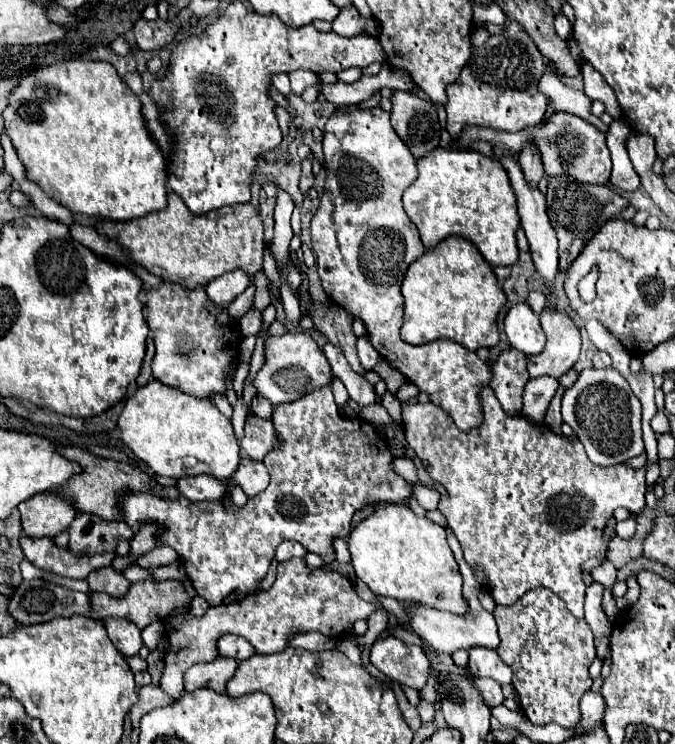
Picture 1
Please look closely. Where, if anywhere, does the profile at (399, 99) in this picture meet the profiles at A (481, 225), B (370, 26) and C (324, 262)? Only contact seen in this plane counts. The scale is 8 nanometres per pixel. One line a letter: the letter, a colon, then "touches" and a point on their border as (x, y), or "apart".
A: touches (428, 152)
B: apart
C: touches (400, 137)

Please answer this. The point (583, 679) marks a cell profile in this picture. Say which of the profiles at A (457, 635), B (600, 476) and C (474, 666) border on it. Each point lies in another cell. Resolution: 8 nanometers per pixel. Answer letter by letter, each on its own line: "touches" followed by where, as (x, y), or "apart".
A: touches (497, 630)
B: touches (552, 592)
C: touches (506, 664)

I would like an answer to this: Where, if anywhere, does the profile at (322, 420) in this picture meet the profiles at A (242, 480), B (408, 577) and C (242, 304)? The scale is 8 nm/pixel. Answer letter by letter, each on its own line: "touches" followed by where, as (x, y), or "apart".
A: touches (267, 484)
B: touches (392, 502)
C: apart

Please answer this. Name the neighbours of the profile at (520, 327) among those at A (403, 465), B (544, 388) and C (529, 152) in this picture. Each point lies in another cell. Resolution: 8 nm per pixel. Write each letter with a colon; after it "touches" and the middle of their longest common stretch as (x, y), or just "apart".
A: apart
B: apart
C: apart

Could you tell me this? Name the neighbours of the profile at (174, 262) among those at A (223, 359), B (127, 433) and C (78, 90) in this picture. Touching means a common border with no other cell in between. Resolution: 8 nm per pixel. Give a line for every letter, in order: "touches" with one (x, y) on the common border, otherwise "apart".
A: touches (184, 285)
B: apart
C: touches (142, 215)

